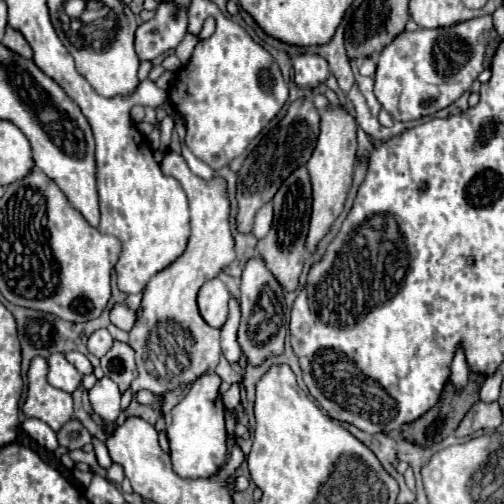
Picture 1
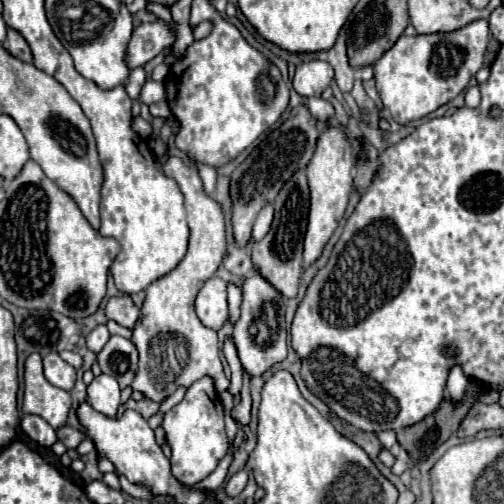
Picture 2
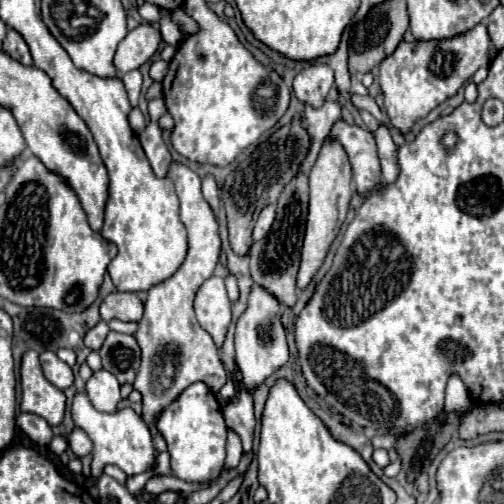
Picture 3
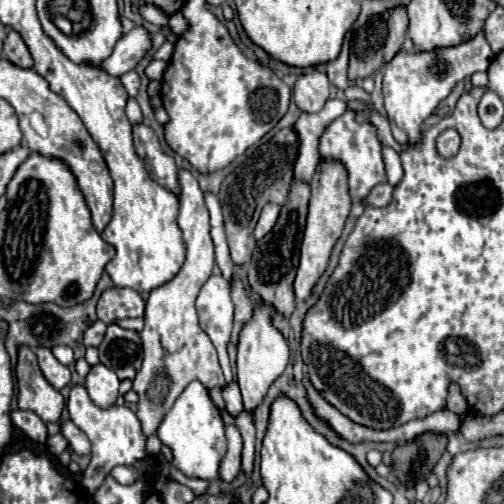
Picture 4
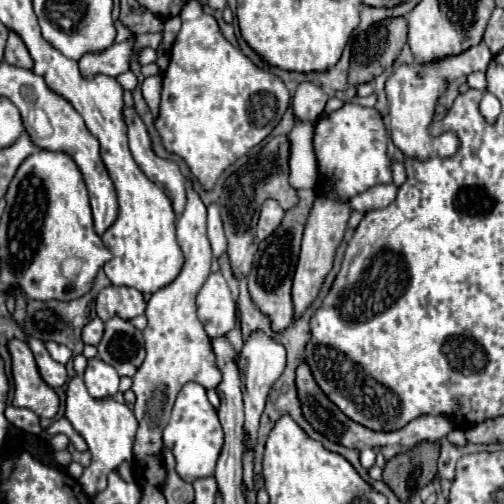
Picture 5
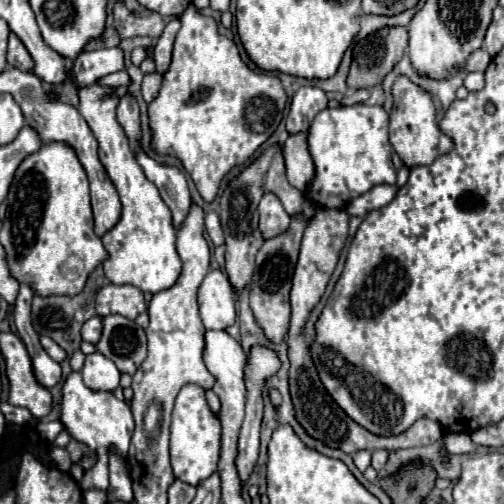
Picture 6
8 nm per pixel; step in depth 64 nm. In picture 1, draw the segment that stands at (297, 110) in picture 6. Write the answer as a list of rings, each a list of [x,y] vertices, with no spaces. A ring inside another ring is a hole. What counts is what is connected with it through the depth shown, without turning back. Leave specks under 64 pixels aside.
[[[298,54],[290,56],[290,62],[296,72],[296,84],[316,84],[316,82],[326,82],[326,76],[330,74],[328,62],[318,56],[318,54]]]

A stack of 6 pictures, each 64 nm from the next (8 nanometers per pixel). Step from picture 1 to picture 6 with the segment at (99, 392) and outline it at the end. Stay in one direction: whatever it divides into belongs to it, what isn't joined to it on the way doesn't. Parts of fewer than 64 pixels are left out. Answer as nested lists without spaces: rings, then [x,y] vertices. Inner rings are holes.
[[[100,352],[86,356],[82,376],[84,384],[94,392],[114,392],[120,382],[116,364],[112,364],[112,360],[108,360],[106,356],[100,356]]]

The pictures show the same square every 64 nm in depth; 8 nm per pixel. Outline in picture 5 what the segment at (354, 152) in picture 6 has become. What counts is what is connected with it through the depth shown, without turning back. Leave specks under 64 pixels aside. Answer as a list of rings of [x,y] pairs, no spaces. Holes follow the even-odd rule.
[[[344,104],[338,112],[316,124],[314,148],[320,174],[334,184],[326,186],[336,198],[350,200],[376,184],[390,184],[390,156],[386,152],[386,126],[382,116],[374,108],[362,108],[358,104]]]

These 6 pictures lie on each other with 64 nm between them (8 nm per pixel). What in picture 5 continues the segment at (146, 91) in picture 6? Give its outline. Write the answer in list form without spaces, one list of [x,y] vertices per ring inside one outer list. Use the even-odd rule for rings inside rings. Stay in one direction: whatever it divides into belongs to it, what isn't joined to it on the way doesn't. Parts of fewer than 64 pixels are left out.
[[[148,76],[142,82],[144,100],[148,102],[148,106],[156,118],[158,118],[158,108],[160,108],[160,90],[162,90],[162,76]]]

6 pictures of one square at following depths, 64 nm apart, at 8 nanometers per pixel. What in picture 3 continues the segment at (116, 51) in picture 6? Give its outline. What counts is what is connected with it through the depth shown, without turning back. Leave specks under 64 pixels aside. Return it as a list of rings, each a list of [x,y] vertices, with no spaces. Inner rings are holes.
[[[140,24],[138,28],[130,30],[128,36],[120,42],[116,52],[116,68],[120,74],[140,68],[148,62],[160,48],[162,34],[152,24]]]

